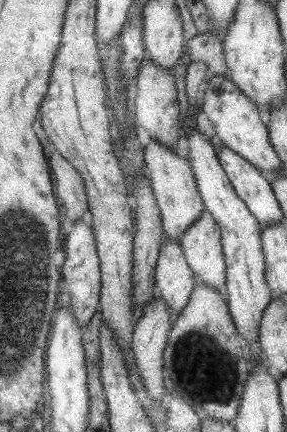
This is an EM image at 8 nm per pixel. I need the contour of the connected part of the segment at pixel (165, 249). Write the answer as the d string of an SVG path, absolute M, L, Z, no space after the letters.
M164 240L156 266L156 286L175 319L189 302L196 279L180 240Z

